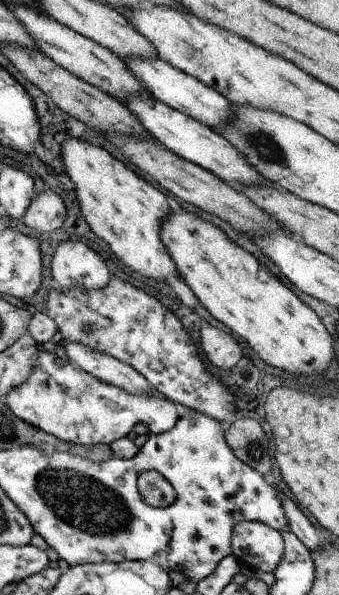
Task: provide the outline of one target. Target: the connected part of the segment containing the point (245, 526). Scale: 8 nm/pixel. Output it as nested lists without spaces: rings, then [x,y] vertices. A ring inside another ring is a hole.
[[[237,521],[232,527],[230,553],[250,569],[271,572],[283,555],[280,533],[261,522]]]

